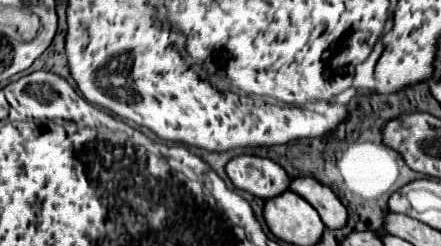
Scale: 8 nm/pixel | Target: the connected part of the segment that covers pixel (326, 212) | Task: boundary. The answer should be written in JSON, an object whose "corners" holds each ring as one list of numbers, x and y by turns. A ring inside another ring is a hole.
{"corners":[[296,177,292,179,292,191,302,195,312,207,316,207,318,215,326,223,328,229,344,229,348,223,348,209,344,203,334,195,334,191,314,177]]}

